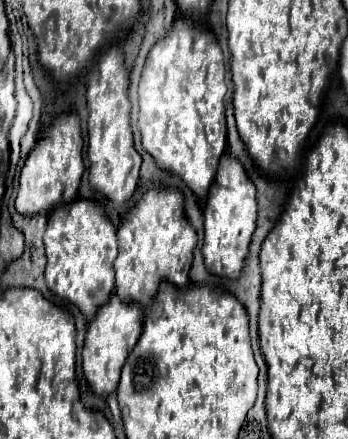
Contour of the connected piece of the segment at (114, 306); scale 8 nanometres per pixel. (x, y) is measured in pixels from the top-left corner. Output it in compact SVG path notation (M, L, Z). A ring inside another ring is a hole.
M115 294L111 300L99 308L97 316L89 322L85 346L83 346L83 376L93 390L93 394L107 398L119 386L121 368L137 344L143 328L143 312L139 304L123 304Z

